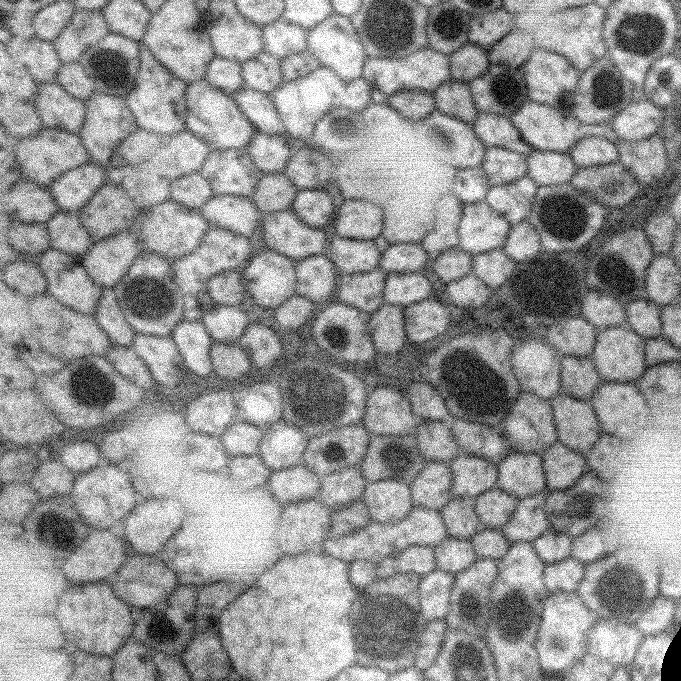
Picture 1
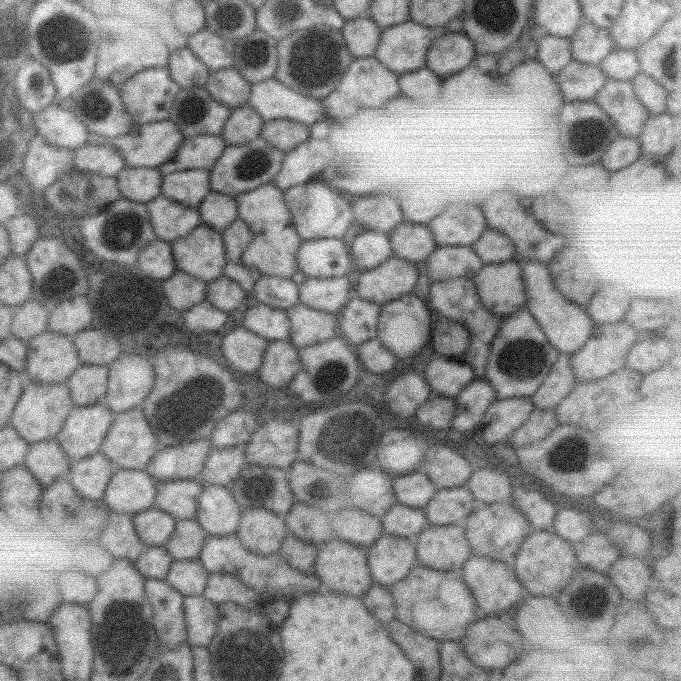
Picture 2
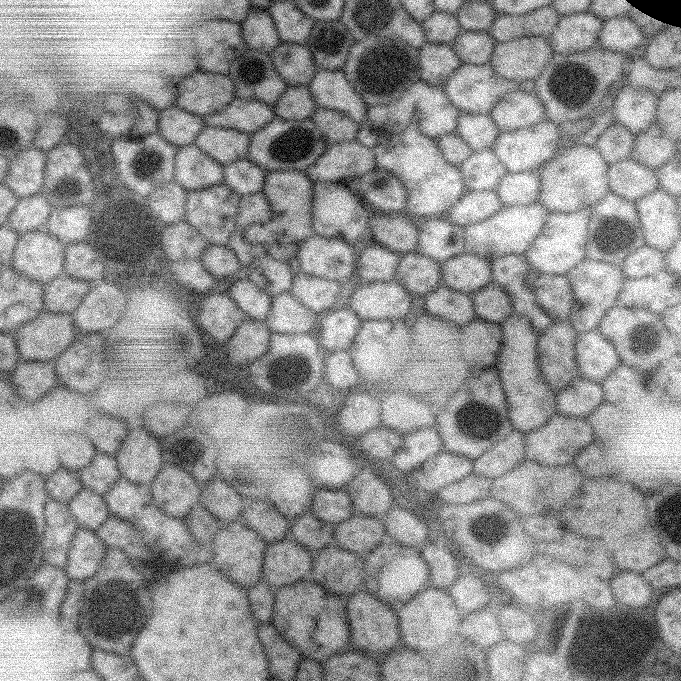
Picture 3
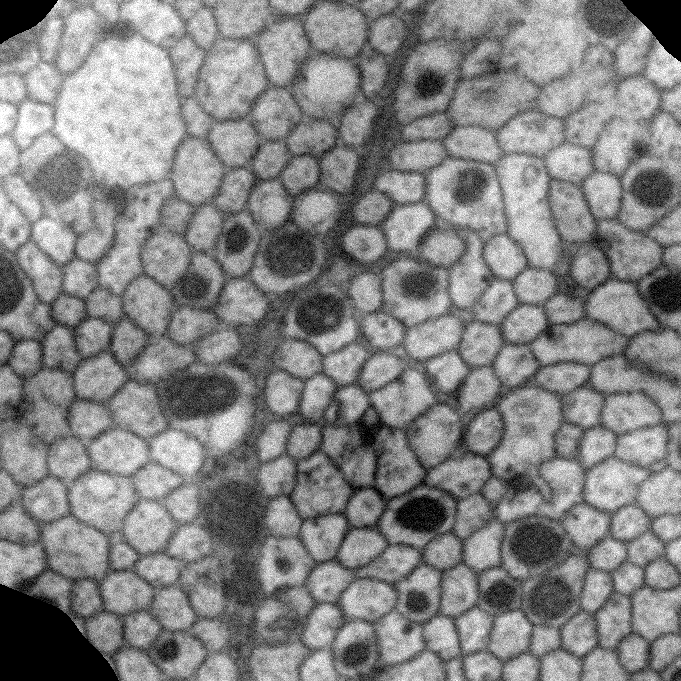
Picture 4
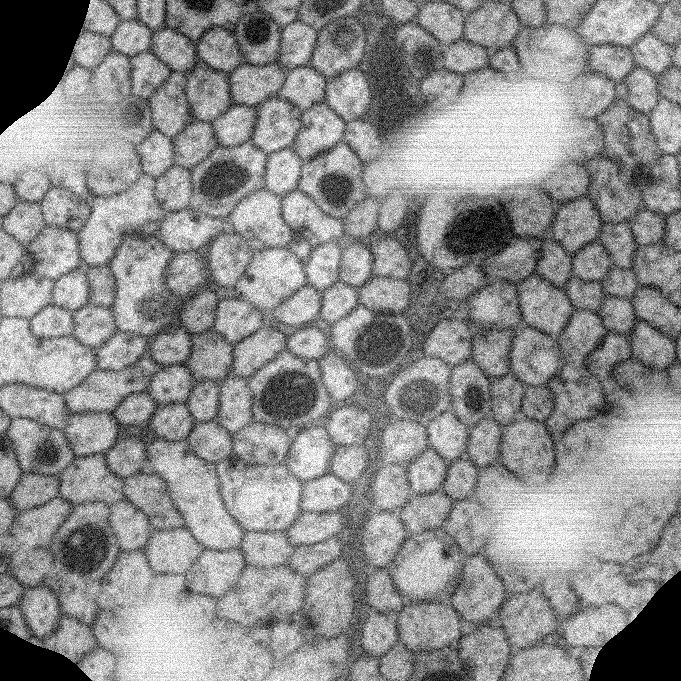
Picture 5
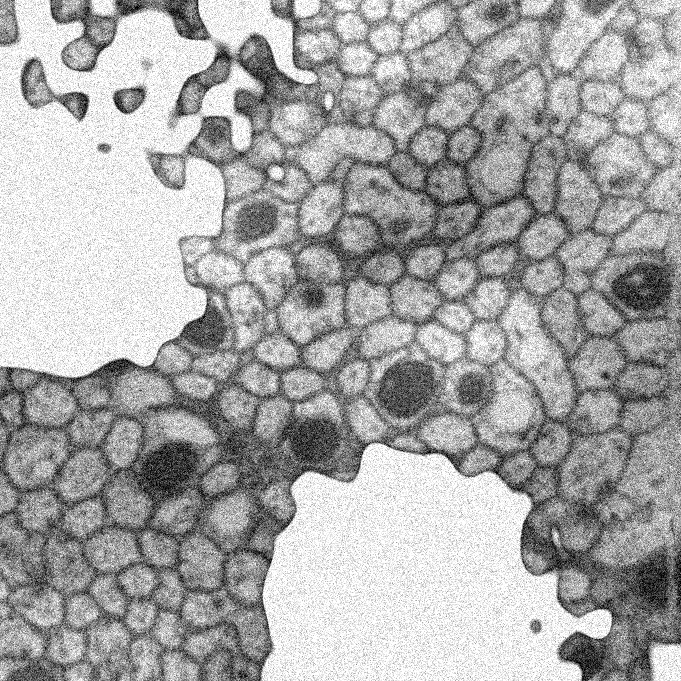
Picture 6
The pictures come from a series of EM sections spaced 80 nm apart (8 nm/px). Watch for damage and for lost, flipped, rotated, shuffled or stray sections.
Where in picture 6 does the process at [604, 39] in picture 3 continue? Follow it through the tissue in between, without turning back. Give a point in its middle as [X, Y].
[534, 0]

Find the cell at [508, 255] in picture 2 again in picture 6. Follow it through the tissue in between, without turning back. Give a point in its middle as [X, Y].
[485, 300]

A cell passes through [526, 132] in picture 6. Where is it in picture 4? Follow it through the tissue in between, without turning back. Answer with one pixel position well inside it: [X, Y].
[616, 375]

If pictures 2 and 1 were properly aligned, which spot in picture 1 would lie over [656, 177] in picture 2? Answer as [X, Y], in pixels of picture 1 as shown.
[38, 99]

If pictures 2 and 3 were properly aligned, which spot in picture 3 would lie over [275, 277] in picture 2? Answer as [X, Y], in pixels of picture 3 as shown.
[274, 260]

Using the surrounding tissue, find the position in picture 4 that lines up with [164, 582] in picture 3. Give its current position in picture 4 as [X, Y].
[114, 178]

